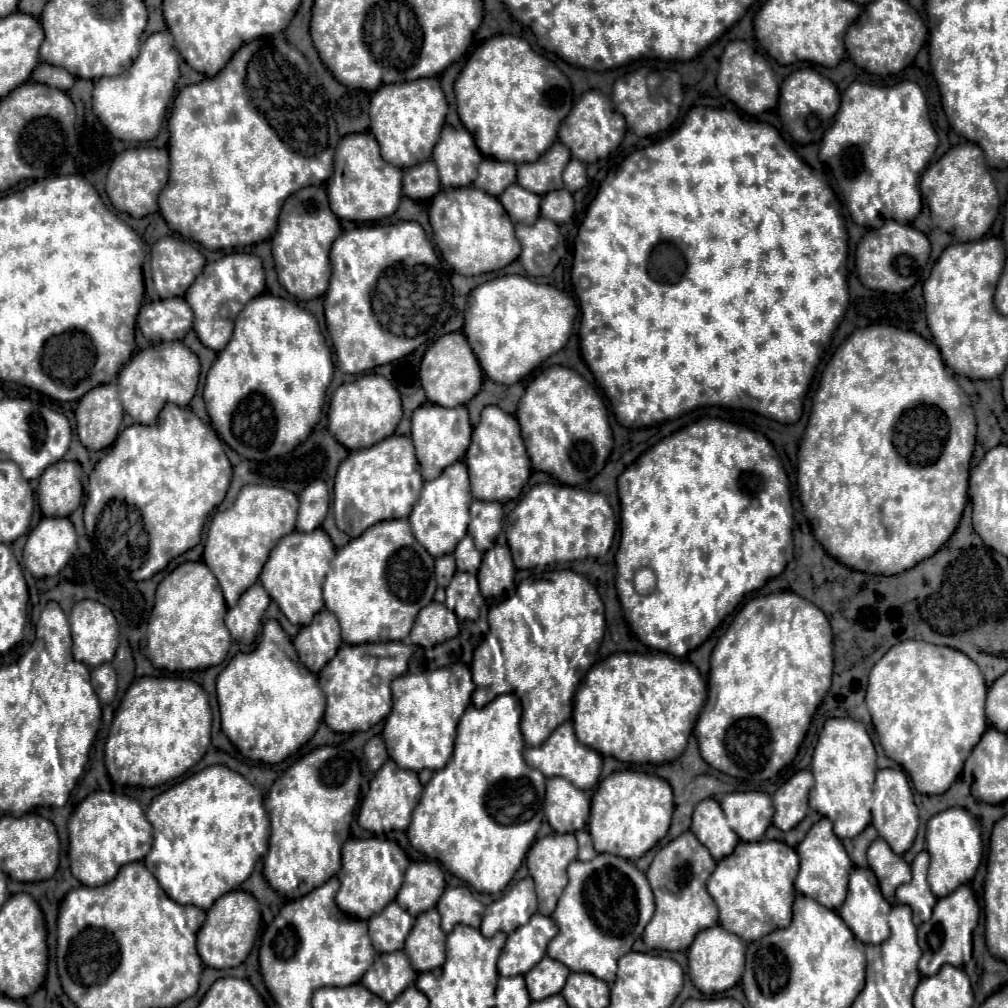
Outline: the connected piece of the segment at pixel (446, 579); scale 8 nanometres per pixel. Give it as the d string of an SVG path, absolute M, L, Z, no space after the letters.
M452 554L436 558L436 580L438 580L438 586L446 588L450 584L450 580L452 580L454 572L456 572L456 562L454 562Z

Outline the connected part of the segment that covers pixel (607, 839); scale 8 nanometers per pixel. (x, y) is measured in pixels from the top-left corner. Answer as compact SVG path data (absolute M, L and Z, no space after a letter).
M632 770L614 772L600 782L592 798L588 832L592 836L594 850L598 854L614 854L626 860L636 860L666 836L672 812L674 796L670 784L664 778Z

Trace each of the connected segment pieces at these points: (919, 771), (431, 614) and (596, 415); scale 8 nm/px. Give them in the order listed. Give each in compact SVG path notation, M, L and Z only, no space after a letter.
M904 640L892 646L872 666L866 690L866 706L886 756L904 768L904 772L910 776L914 788L920 794L928 796L944 794L952 786L952 782L964 768L968 752L978 744L980 736L986 732L988 724L984 716L984 700L986 682L974 660L970 660L960 650L920 640Z
M430 602L420 610L410 632L410 640L422 648L432 648L454 636L458 636L458 618L438 602Z
M550 366L530 382L518 404L516 418L532 468L554 476L566 486L588 484L604 468L614 446L604 400L594 386L566 366Z

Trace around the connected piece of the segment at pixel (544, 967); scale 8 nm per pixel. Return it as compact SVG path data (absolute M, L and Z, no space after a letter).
M544 956L524 978L532 1000L544 1000L548 996L560 994L560 990L566 984L570 970L560 964L558 960L552 960L550 956Z

